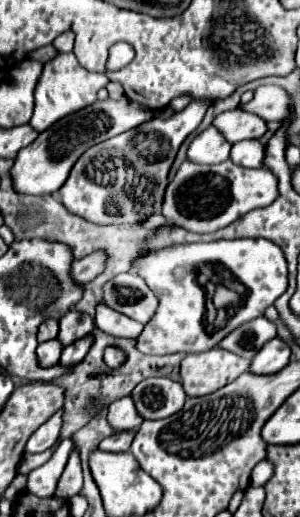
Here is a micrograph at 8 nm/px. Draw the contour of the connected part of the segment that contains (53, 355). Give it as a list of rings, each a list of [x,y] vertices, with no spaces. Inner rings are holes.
[[[48,340],[48,342],[40,344],[38,350],[36,350],[36,354],[40,358],[40,366],[42,368],[50,368],[50,366],[58,364],[60,352],[62,352],[62,346],[60,346],[58,340]]]

